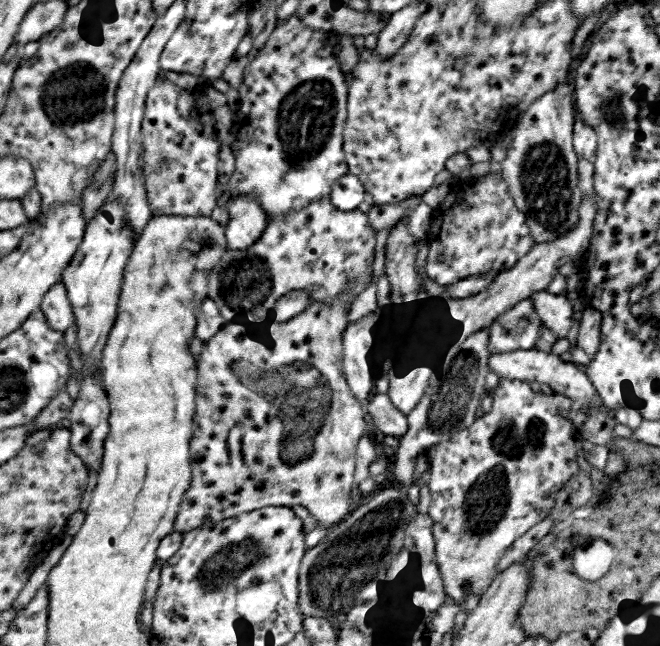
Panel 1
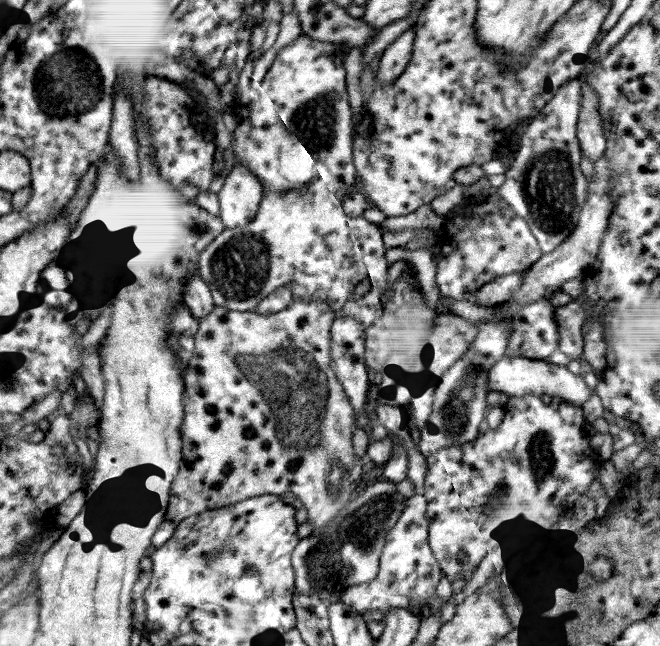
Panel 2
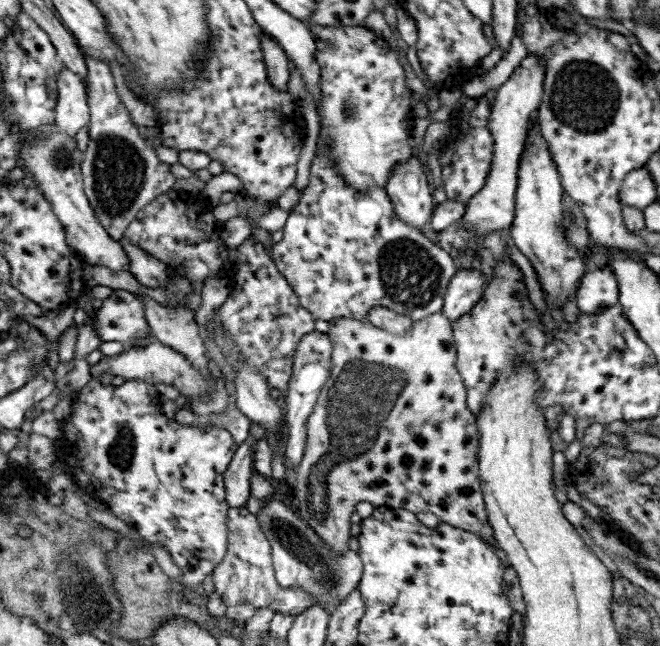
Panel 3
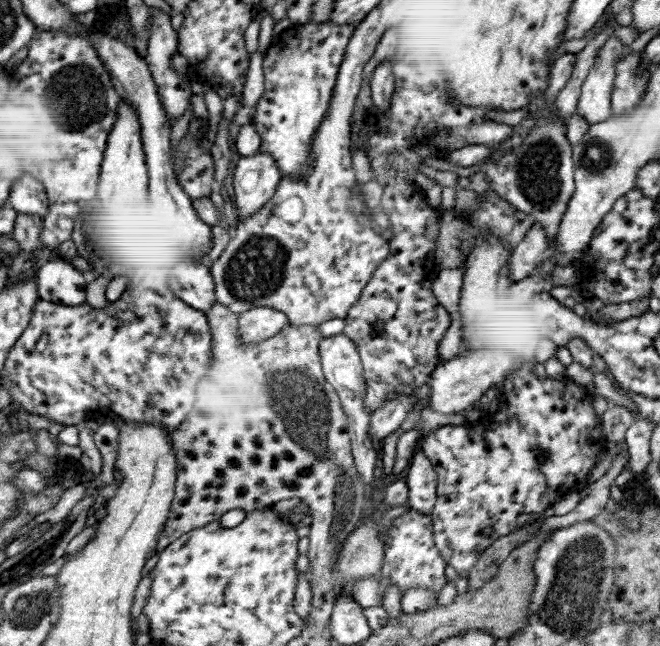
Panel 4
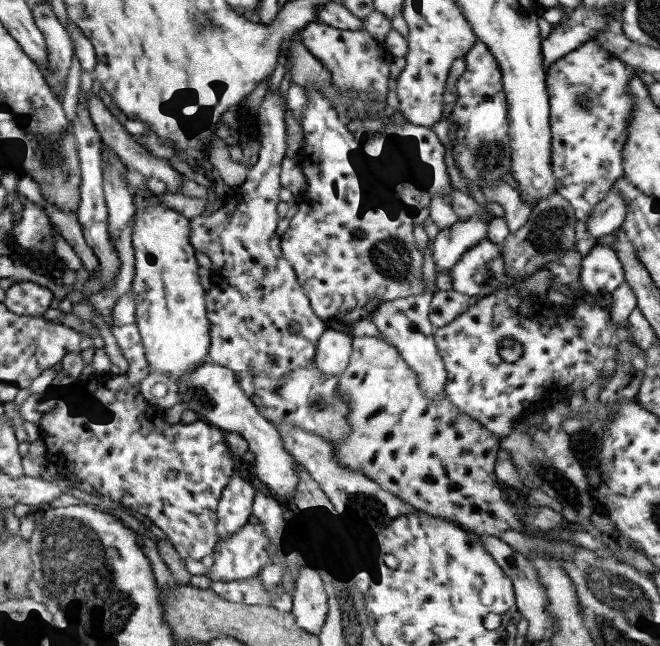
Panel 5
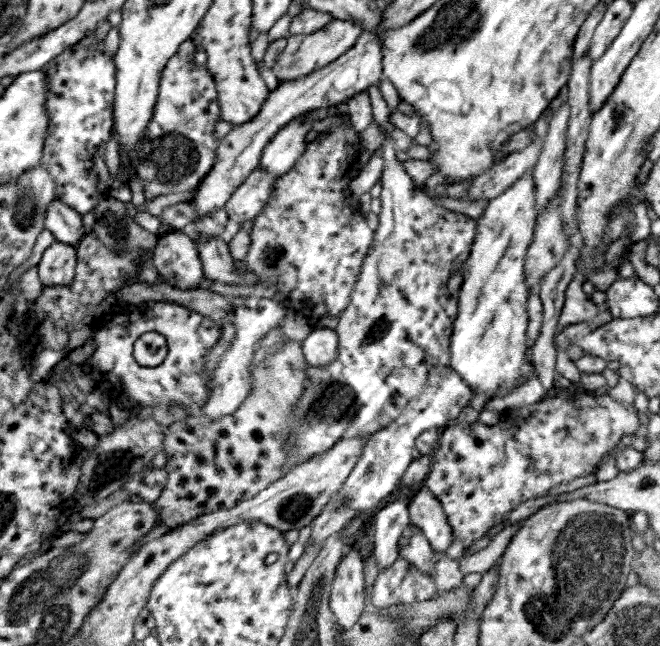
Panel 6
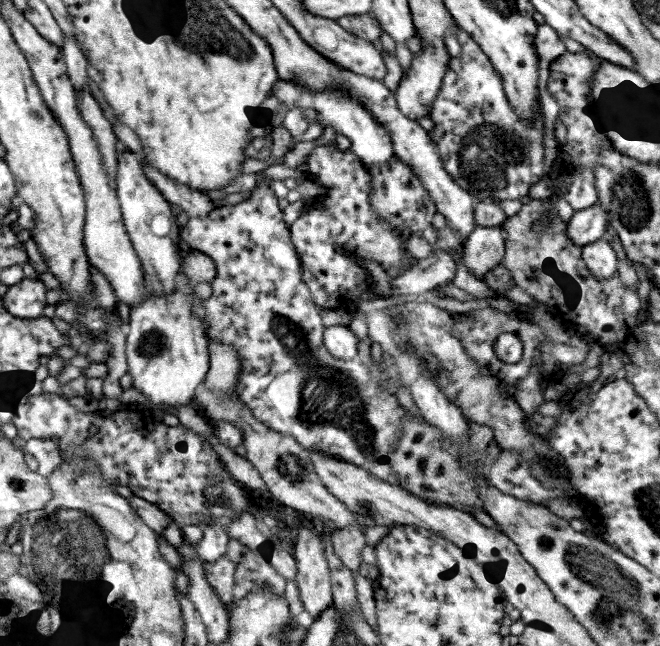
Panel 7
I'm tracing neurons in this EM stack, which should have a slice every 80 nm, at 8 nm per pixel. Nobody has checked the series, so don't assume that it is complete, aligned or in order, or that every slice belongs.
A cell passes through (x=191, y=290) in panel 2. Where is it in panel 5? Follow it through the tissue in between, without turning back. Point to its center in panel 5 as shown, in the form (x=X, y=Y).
(x=478, y=272)

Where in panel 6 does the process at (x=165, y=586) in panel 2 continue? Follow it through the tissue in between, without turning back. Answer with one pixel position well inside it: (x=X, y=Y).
(x=219, y=611)

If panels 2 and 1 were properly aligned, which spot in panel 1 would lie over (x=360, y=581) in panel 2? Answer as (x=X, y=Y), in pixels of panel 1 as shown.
(x=366, y=593)

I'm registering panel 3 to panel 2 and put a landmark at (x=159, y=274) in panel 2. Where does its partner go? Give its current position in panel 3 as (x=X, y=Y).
(x=494, y=286)

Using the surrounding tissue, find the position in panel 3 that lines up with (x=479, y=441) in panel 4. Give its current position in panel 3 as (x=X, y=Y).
(x=180, y=441)

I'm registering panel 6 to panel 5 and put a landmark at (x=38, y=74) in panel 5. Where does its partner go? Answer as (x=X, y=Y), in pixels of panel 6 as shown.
(x=621, y=74)

